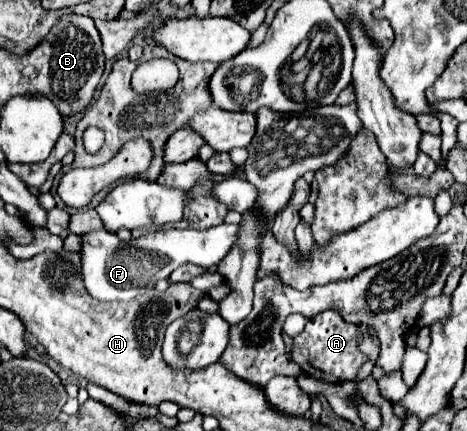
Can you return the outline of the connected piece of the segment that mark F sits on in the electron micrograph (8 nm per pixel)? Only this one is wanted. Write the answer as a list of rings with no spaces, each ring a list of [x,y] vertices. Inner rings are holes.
[[[219,224],[217,228],[207,228],[205,232],[191,230],[151,230],[141,238],[131,238],[127,244],[105,230],[95,230],[83,236],[83,270],[81,278],[87,286],[89,296],[95,300],[131,300],[137,294],[153,290],[155,282],[169,278],[169,274],[185,264],[193,262],[197,266],[213,266],[221,262],[223,256],[239,240],[239,224]]]

